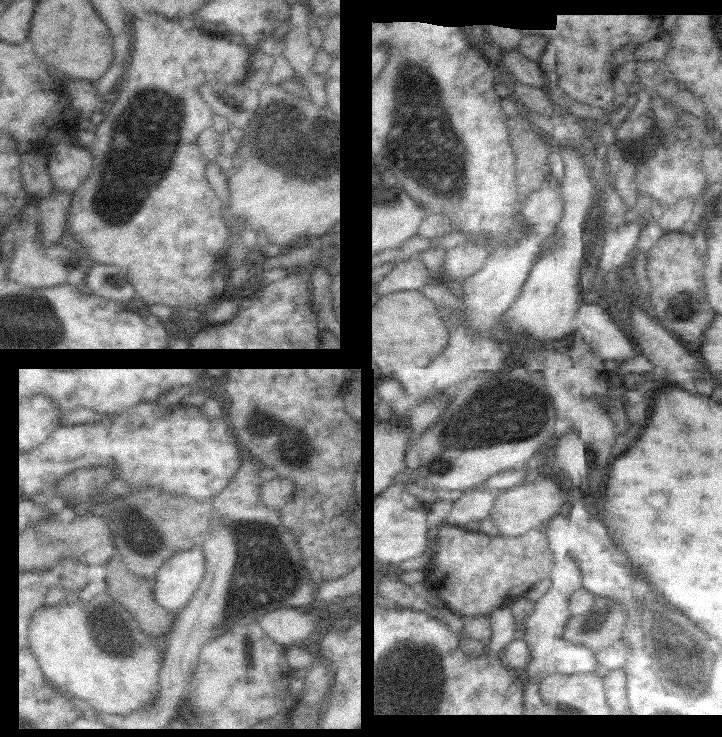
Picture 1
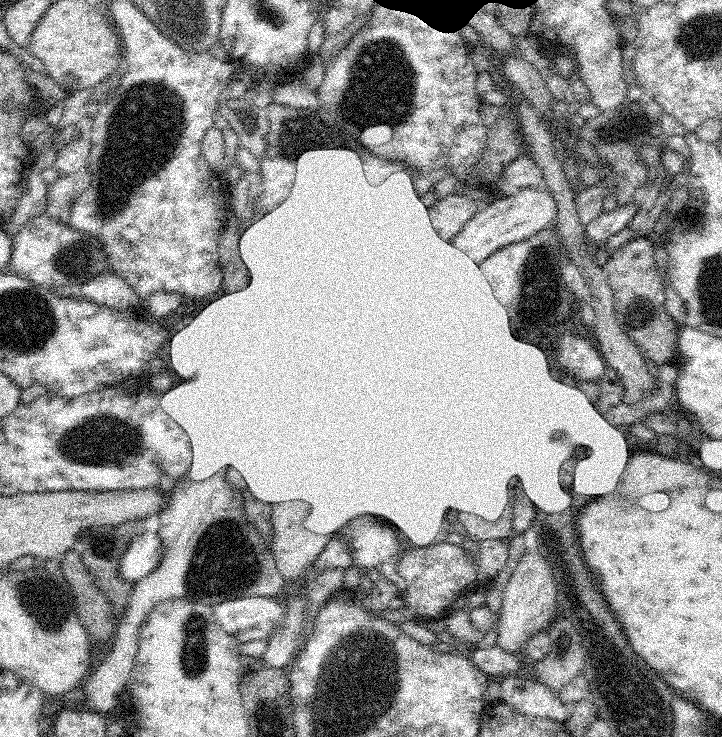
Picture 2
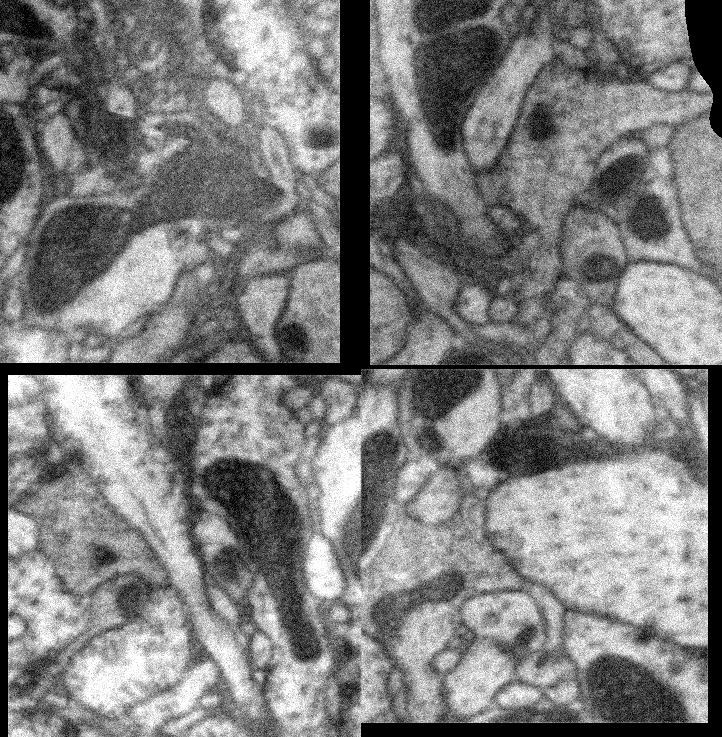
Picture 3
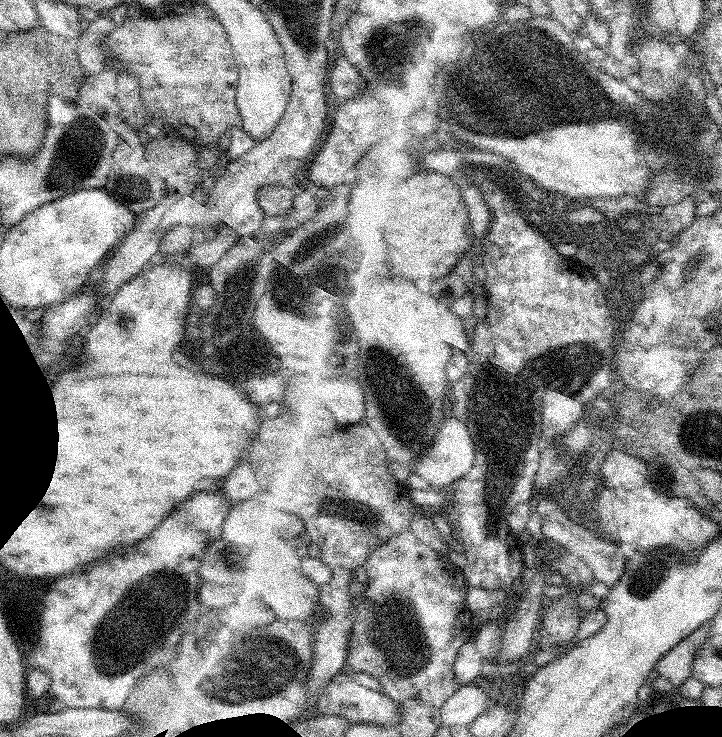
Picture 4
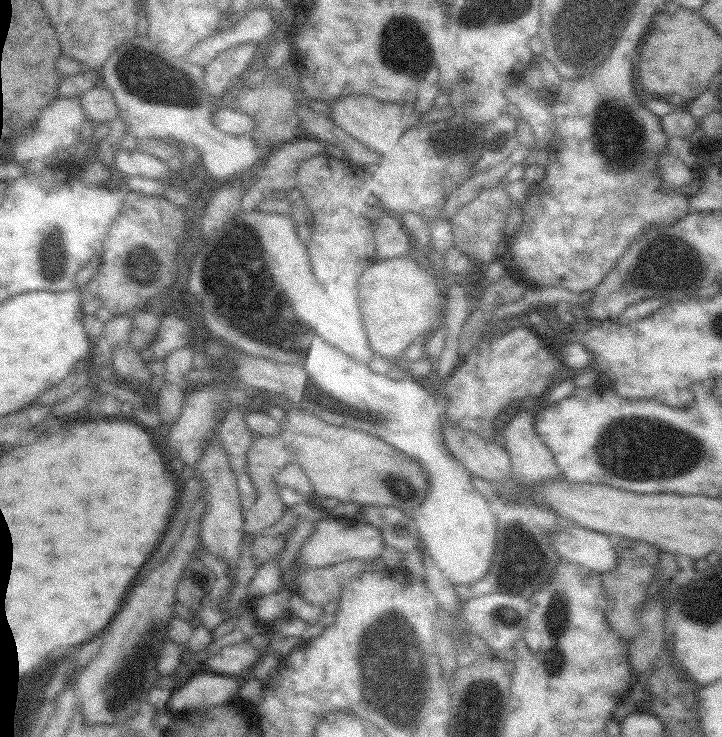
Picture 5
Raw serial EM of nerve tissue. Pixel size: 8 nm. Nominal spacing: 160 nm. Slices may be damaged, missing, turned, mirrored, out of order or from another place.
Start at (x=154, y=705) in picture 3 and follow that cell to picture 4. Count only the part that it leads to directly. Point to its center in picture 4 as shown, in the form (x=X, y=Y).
(x=606, y=560)

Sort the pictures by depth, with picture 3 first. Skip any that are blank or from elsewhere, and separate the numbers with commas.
3, 4, 1, 2, 5

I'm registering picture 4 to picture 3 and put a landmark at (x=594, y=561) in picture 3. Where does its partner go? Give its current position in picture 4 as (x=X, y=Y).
(x=180, y=474)

